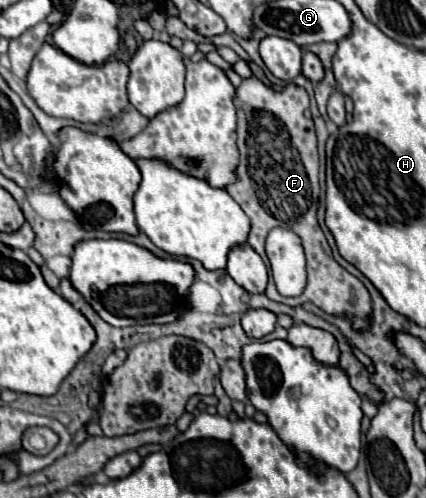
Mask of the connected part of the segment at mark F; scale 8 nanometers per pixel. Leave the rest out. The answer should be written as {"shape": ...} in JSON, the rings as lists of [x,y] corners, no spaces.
{"shape":[[[254,75],[250,79],[244,79],[238,87],[236,87],[236,95],[234,95],[234,107],[236,107],[236,115],[238,115],[238,127],[236,127],[236,143],[238,143],[238,151],[242,155],[240,163],[238,163],[238,183],[232,183],[230,187],[226,187],[226,191],[232,195],[232,199],[242,207],[242,211],[250,217],[250,235],[248,235],[248,243],[266,259],[264,253],[264,241],[270,229],[274,227],[284,227],[294,231],[304,245],[304,253],[306,253],[306,289],[302,295],[298,297],[282,297],[274,283],[272,277],[268,281],[266,287],[266,295],[274,301],[286,303],[286,305],[302,305],[304,301],[312,301],[314,305],[318,305],[320,309],[324,309],[326,313],[332,315],[342,315],[342,313],[350,313],[354,317],[354,327],[356,329],[366,329],[370,323],[370,293],[364,287],[364,283],[360,279],[356,279],[352,273],[348,273],[344,267],[340,267],[334,257],[332,257],[332,249],[316,221],[316,207],[318,207],[318,151],[316,151],[316,133],[314,133],[314,123],[310,119],[304,117],[304,109],[308,107],[308,93],[304,87],[298,87],[296,83],[286,85],[286,89],[282,93],[272,91],[270,87],[266,87],[260,79],[256,79]]]}

